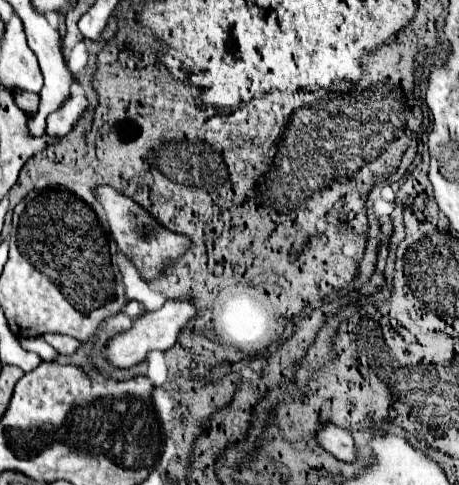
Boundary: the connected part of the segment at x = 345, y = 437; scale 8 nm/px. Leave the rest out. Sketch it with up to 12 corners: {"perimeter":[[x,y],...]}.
{"perimeter":[[325,423],[315,441],[341,461],[355,459],[349,431]]}

